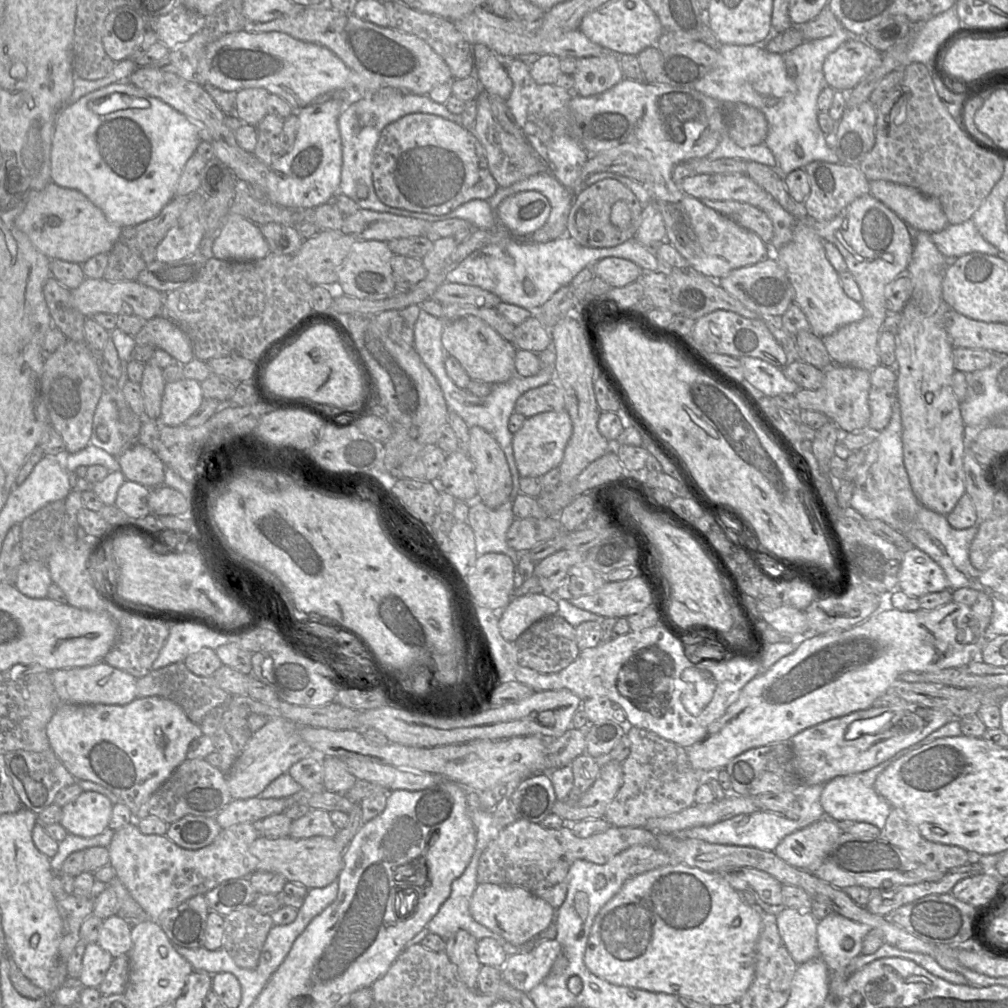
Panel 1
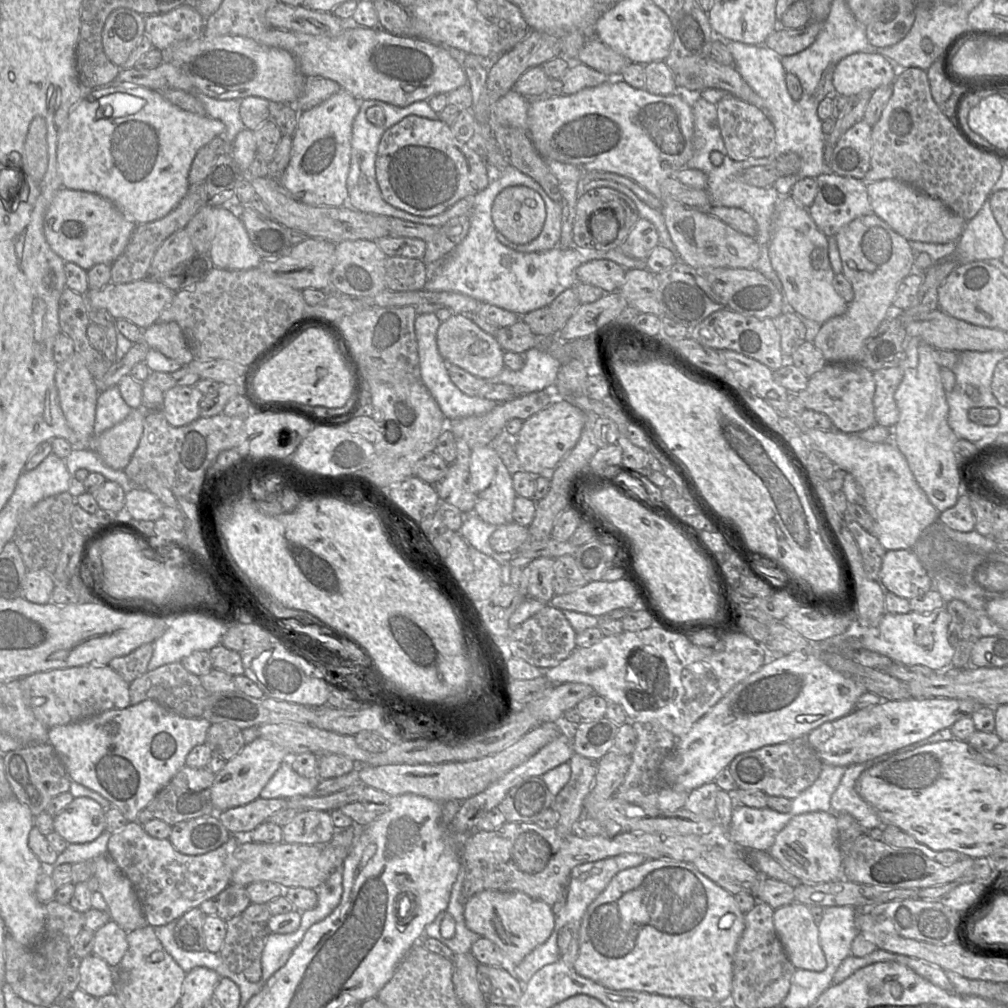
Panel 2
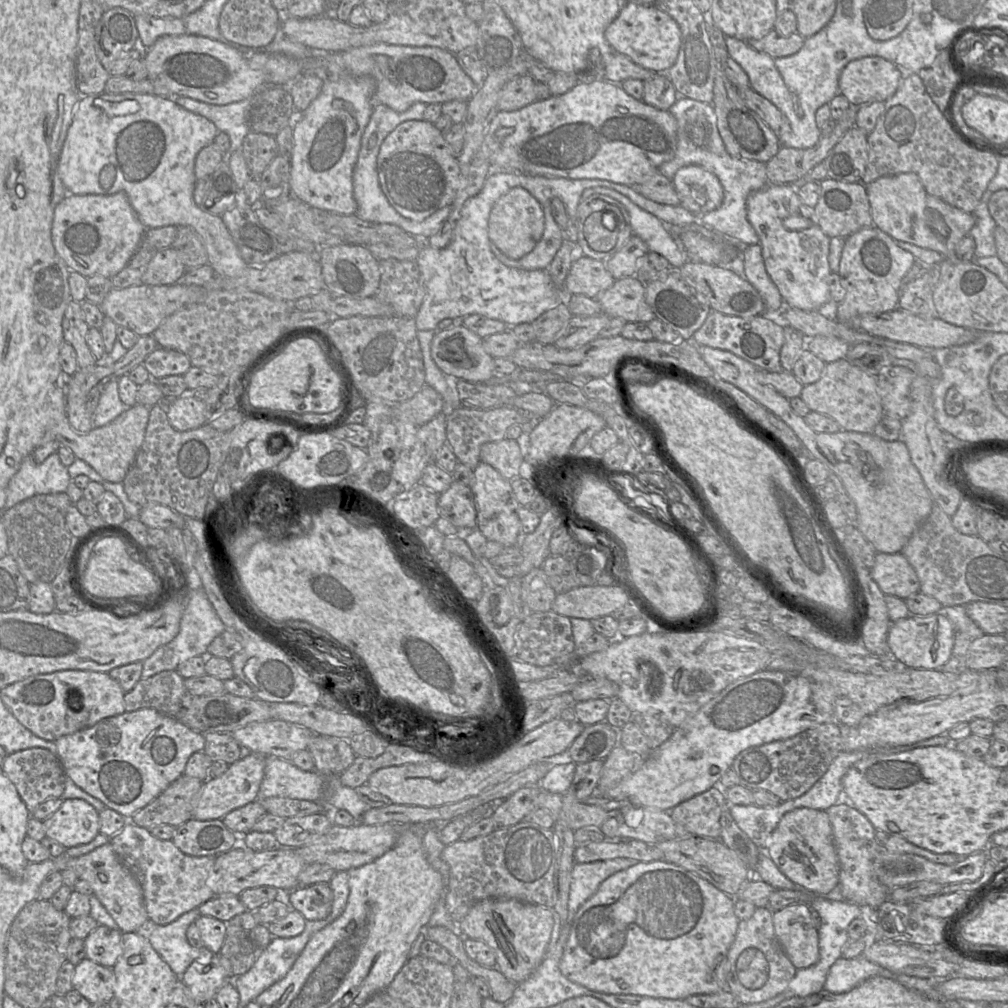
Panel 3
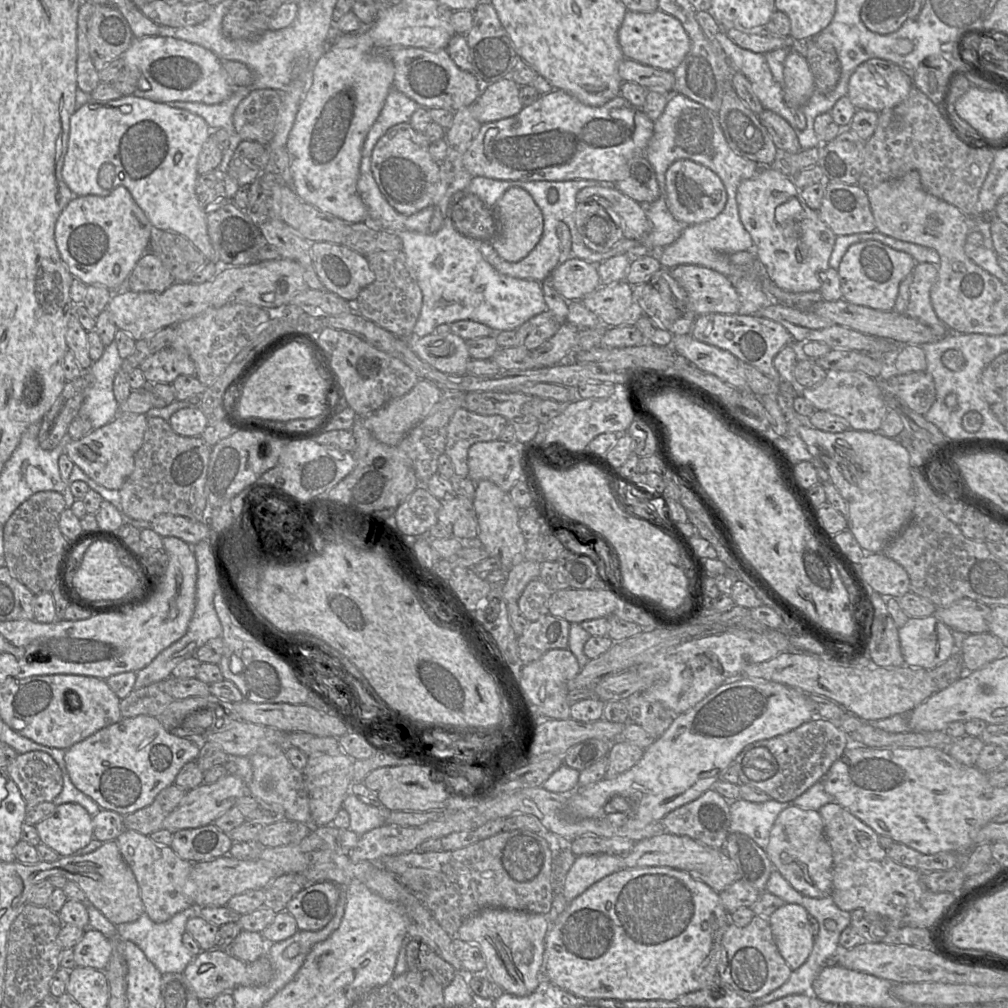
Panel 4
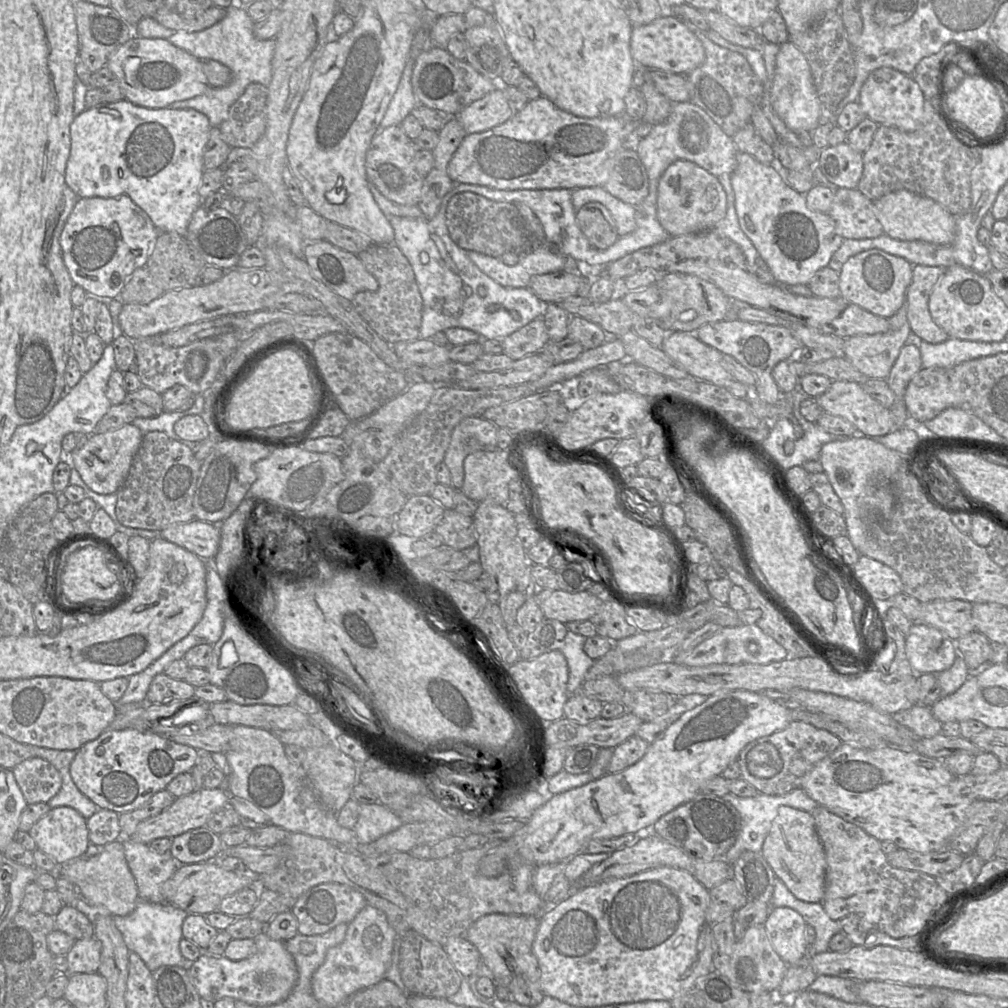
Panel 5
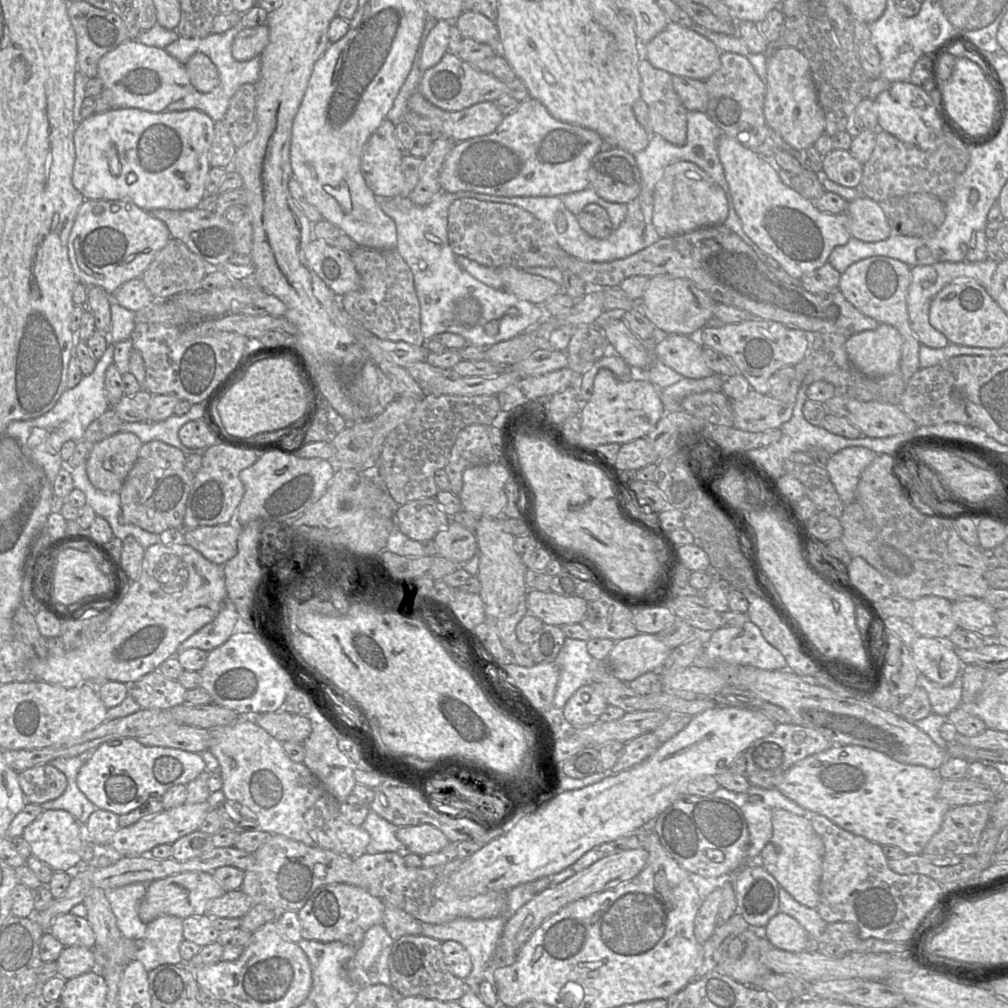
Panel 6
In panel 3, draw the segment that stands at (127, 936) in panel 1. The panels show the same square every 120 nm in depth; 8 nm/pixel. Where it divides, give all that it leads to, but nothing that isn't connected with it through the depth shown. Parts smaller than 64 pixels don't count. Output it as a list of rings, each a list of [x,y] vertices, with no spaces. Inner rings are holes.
[[[98,925],[84,939],[84,949],[87,959],[112,968],[123,953],[122,932],[118,928]]]

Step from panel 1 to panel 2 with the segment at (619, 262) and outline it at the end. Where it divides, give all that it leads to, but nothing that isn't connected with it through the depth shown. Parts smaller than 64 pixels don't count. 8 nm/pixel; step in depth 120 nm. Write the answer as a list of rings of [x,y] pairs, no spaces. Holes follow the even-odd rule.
[[[607,259],[591,260],[576,269],[576,283],[601,288],[605,293],[618,291],[624,283],[626,269]]]

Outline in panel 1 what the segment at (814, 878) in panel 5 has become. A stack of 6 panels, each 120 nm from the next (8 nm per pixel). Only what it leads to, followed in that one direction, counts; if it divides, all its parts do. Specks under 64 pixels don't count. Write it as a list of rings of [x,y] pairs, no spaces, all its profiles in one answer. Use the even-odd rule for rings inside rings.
[[[823,817],[787,835],[774,853],[794,867],[813,872],[821,865],[841,834],[842,829],[835,820]]]

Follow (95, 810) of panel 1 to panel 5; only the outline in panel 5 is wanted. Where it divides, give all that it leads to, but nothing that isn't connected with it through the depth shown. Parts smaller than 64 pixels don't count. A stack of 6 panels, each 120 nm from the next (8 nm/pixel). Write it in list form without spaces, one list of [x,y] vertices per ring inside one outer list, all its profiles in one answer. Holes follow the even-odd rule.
[[[68,806],[50,809],[28,831],[37,849],[51,856],[58,865],[82,857],[89,845],[87,819]]]

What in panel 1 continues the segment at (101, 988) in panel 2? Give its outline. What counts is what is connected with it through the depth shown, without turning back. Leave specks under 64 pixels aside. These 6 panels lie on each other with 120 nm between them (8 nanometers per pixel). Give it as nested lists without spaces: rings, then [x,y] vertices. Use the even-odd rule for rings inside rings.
[[[96,942],[85,945],[79,982],[82,987],[98,988],[113,957]]]

